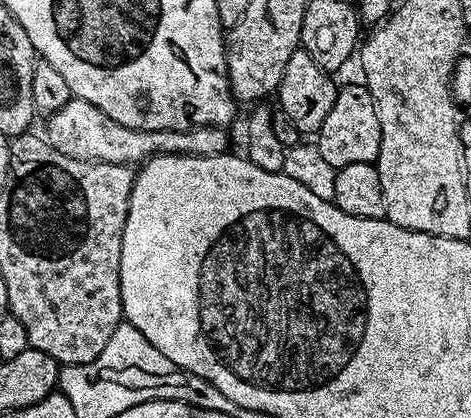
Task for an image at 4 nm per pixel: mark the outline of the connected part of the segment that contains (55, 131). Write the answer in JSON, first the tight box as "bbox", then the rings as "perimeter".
{"bbox":[45,98,228,166],"perimeter":[[[72,98],[49,117],[46,117],[47,132],[45,139],[57,150],[57,154],[65,154],[65,158],[90,160],[96,164],[125,164],[139,166],[152,156],[221,156],[228,151],[227,128],[191,128],[187,132],[177,130],[133,130],[129,126],[121,126],[121,122],[113,122],[109,114],[97,110],[93,102]]]}

